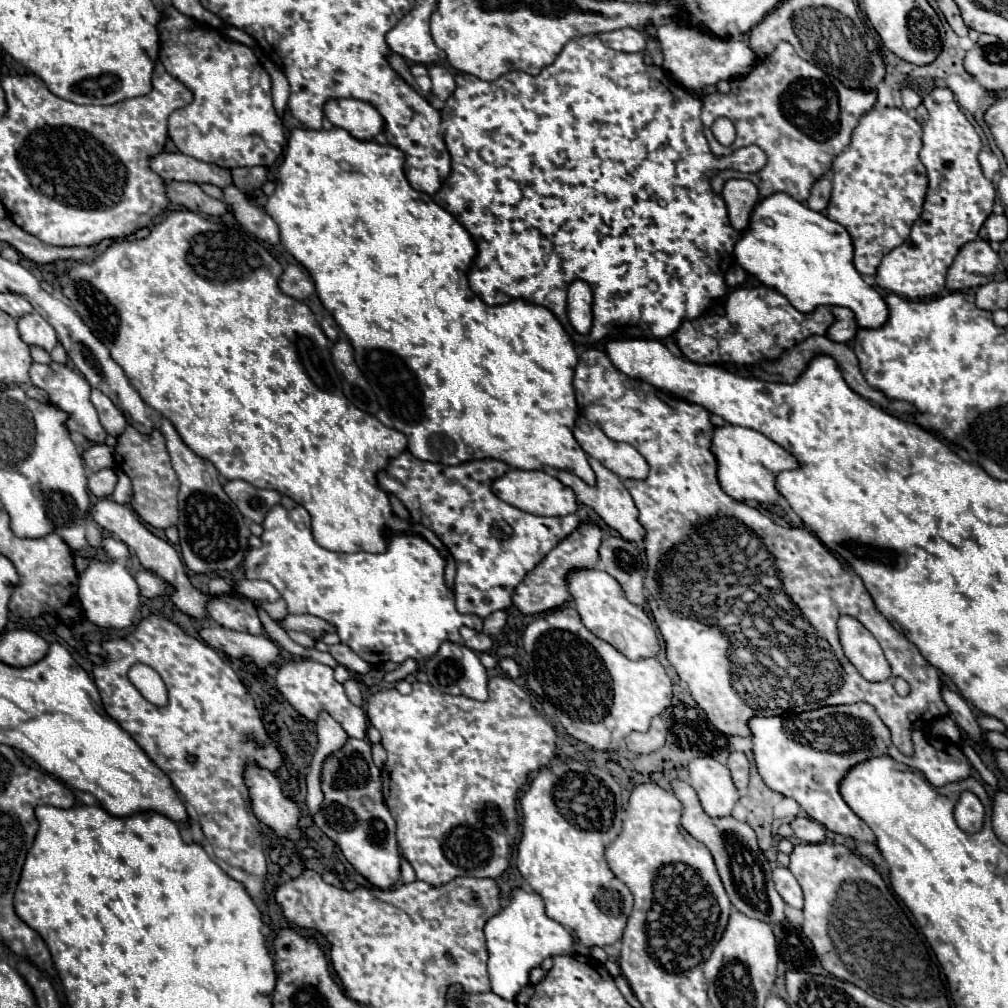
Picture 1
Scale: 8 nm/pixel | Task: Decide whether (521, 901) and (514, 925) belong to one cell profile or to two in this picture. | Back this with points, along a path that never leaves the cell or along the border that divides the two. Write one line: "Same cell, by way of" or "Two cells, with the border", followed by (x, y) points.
Same cell, by way of (518, 913)

